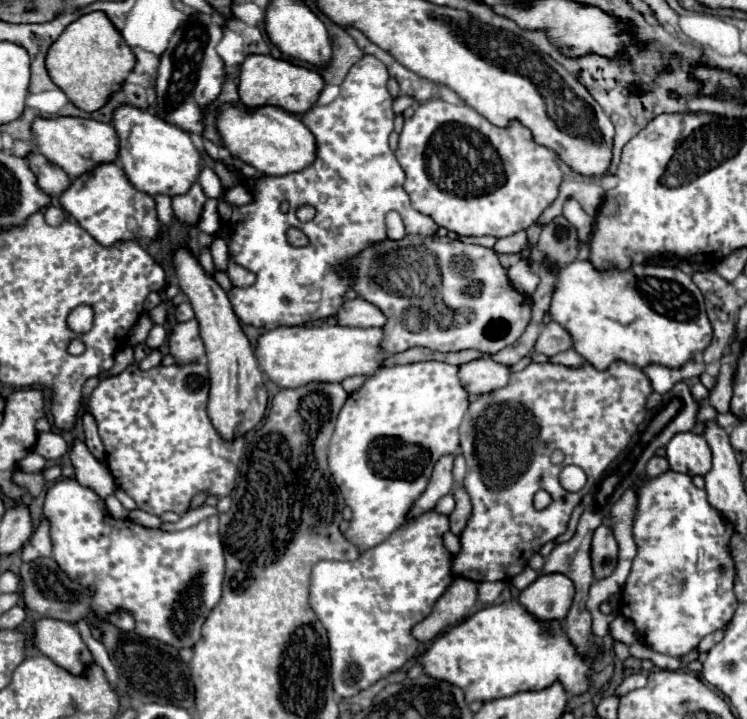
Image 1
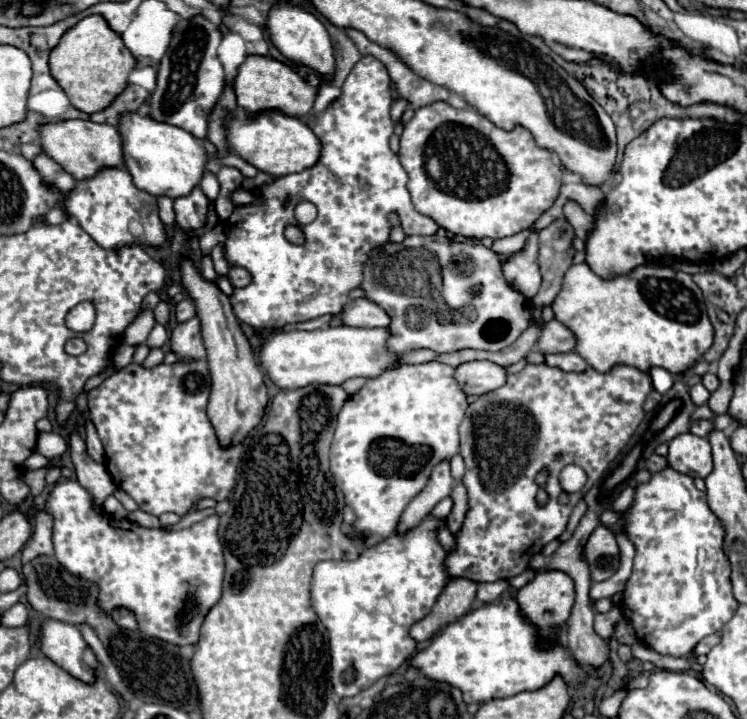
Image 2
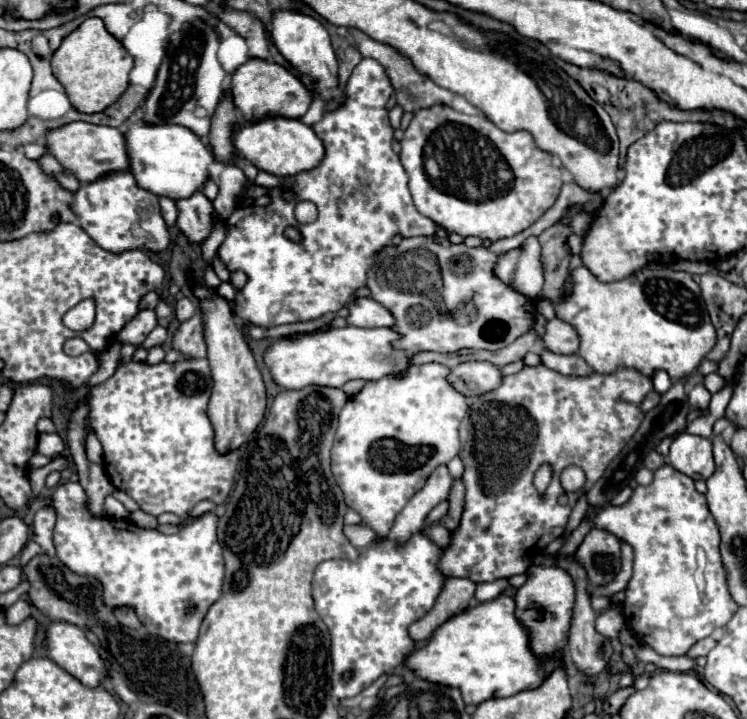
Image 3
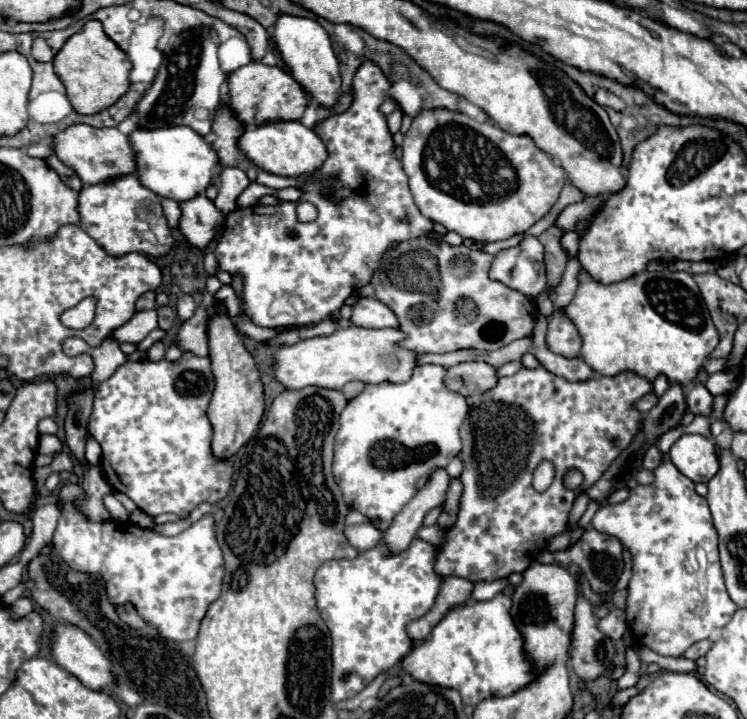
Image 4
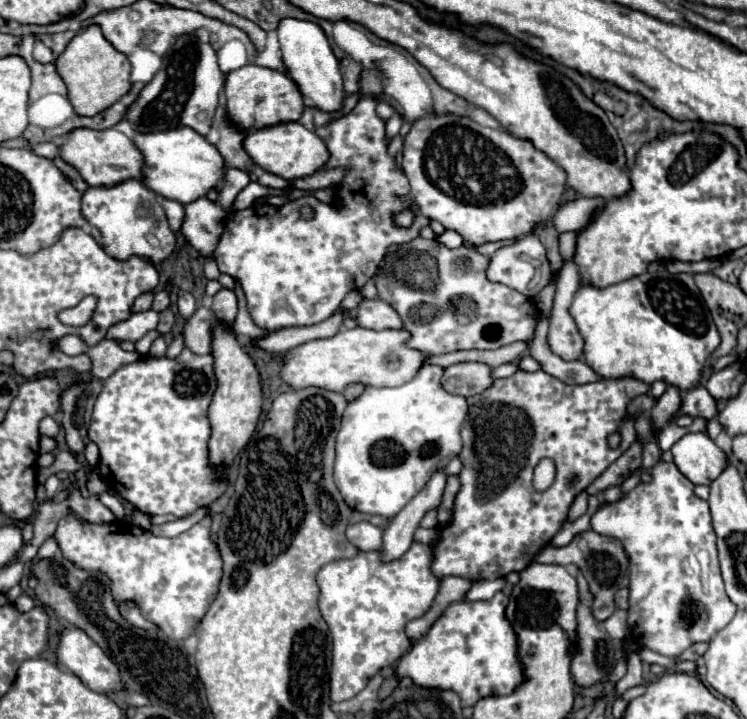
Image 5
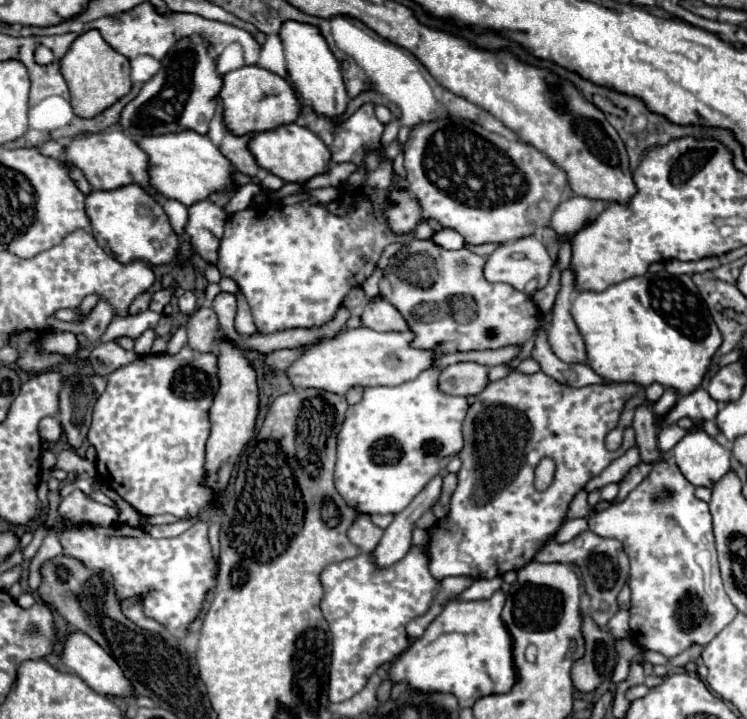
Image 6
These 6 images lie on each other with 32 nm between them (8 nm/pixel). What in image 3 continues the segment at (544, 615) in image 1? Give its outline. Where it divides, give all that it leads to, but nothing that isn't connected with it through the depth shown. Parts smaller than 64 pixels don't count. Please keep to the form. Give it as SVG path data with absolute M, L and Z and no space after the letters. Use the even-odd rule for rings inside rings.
M530 566L528 580L516 592L516 618L530 630L532 648L540 656L552 656L562 652L570 628L574 608L574 580L558 566Z

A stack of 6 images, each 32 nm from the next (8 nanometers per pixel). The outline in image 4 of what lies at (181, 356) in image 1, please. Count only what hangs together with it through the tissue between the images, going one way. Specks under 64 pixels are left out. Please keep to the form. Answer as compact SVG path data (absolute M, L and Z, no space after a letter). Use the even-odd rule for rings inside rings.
M198 306L194 316L180 326L176 334L176 344L182 352L192 352L194 356L208 356L208 316L208 310L204 306Z

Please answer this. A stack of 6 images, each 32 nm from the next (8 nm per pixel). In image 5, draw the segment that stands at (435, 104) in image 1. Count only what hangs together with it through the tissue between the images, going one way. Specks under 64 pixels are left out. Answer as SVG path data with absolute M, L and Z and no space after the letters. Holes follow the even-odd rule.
M454 114L422 116L412 124L404 138L402 170L410 180L410 192L420 214L430 220L438 220L446 230L458 232L464 242L474 246L528 234L538 222L546 222L556 212L566 188L566 172L544 152L536 150L530 140L480 126L468 116Z

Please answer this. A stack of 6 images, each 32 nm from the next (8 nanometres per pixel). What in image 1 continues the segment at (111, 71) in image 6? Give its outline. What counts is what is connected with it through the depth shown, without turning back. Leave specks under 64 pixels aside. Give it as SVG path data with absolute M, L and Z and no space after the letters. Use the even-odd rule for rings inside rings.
M90 12L64 28L60 38L48 48L44 64L52 82L64 90L70 102L86 112L94 112L102 108L108 96L122 86L136 64L136 56L128 44L124 44L120 30L116 30L104 12Z

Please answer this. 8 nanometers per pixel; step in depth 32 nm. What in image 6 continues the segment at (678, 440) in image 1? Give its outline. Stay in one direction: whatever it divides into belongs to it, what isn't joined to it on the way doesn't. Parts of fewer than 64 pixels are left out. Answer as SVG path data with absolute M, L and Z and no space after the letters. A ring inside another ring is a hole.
M706 432L686 434L674 448L674 460L680 472L694 484L712 488L730 468L730 450L722 448Z

